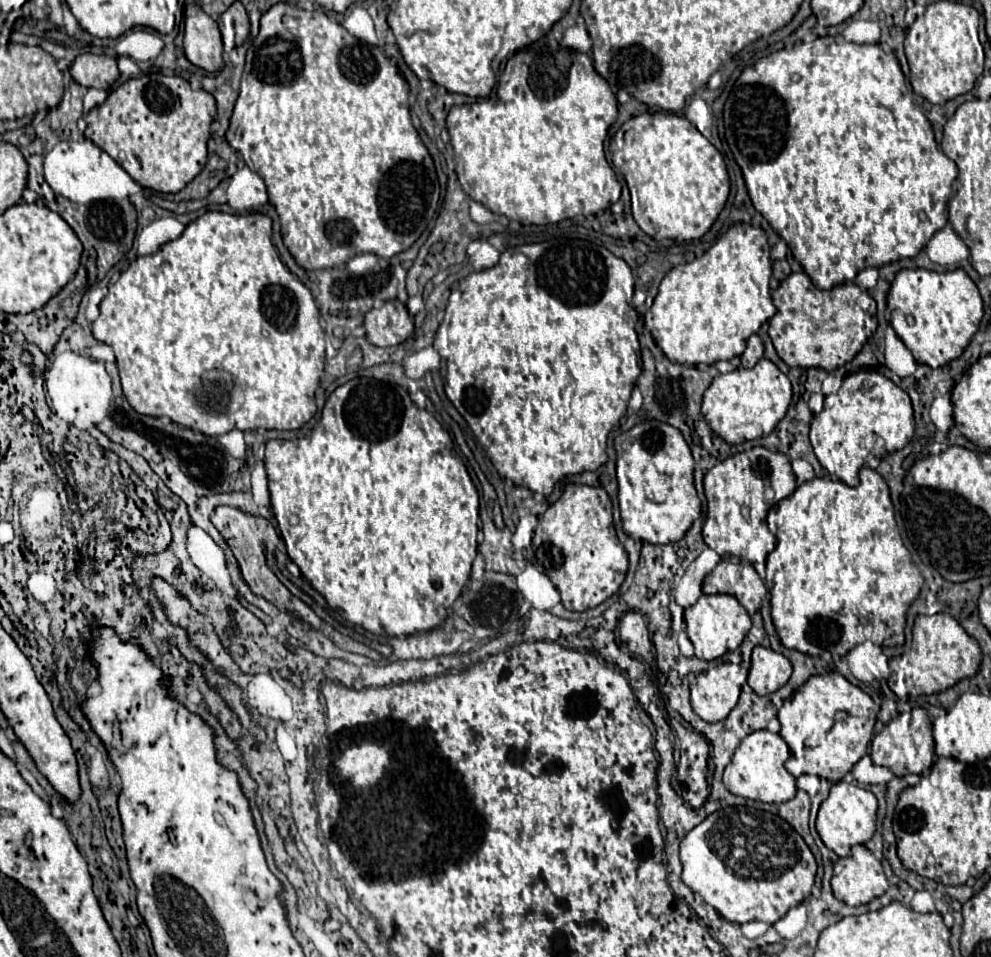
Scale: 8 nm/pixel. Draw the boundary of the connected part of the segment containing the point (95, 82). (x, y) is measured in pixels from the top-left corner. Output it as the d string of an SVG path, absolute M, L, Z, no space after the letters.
M81 54L69 68L73 80L85 88L109 90L119 78L117 60L105 55Z

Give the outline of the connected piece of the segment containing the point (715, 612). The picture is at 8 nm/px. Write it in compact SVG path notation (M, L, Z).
M703 594L691 608L685 610L685 622L687 622L687 636L695 646L695 656L701 660L715 660L725 652L739 648L745 634L751 628L751 616L737 602L737 598L729 594L715 594L715 596Z

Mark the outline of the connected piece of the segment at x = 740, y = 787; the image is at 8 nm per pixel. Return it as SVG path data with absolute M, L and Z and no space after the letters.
M769 730L751 732L741 740L731 762L727 764L723 773L723 784L735 796L743 796L759 802L775 802L775 804L787 802L797 792L795 778L785 768L789 756L791 756L789 746L779 734L773 734Z

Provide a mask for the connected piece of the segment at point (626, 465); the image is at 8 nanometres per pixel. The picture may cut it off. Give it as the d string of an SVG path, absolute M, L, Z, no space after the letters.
M643 422L615 438L618 502L625 534L651 544L677 542L701 514L693 486L693 456L681 432L667 422Z

